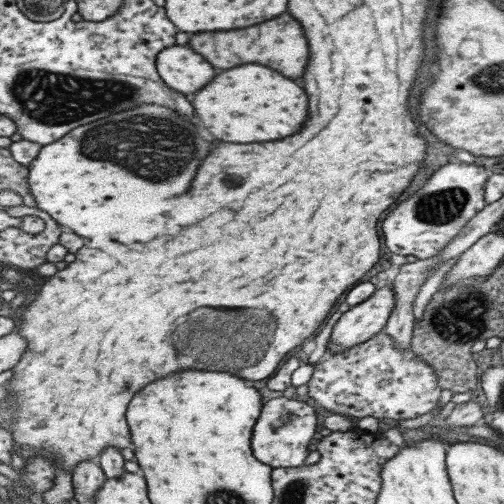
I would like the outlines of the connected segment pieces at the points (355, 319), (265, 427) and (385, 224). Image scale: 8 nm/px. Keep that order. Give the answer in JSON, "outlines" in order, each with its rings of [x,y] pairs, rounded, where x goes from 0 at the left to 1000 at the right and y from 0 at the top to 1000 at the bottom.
{"outlines":[[[[758,554],[728,595],[677,621],[649,673],[647,698],[673,702],[758,655],[782,609],[778,563]]],[[[577,778],[532,794],[504,849],[506,905],[542,929],[599,927],[617,901],[617,873],[629,845],[629,821],[609,798],[593,798]]],[[[942,325],[871,329],[835,373],[792,401],[756,440],[754,456],[772,500],[845,514],[875,498],[962,411],[958,383],[966,353],[966,341]]]]}

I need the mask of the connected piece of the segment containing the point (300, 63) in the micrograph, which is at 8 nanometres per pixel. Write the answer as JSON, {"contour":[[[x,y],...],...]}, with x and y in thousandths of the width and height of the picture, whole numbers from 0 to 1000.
{"contour":[[[562,28],[538,44],[502,52],[502,56],[486,56],[486,60],[462,60],[462,63],[403,63],[403,67],[387,67],[379,75],[379,91],[387,95],[387,103],[411,111],[411,119],[419,119],[419,127],[427,127],[431,135],[466,135],[474,127],[530,127],[534,135],[546,135],[554,143],[562,143],[569,155],[597,155],[609,139],[613,127],[613,79],[605,71],[601,48],[593,40],[585,40],[577,28]]]}

